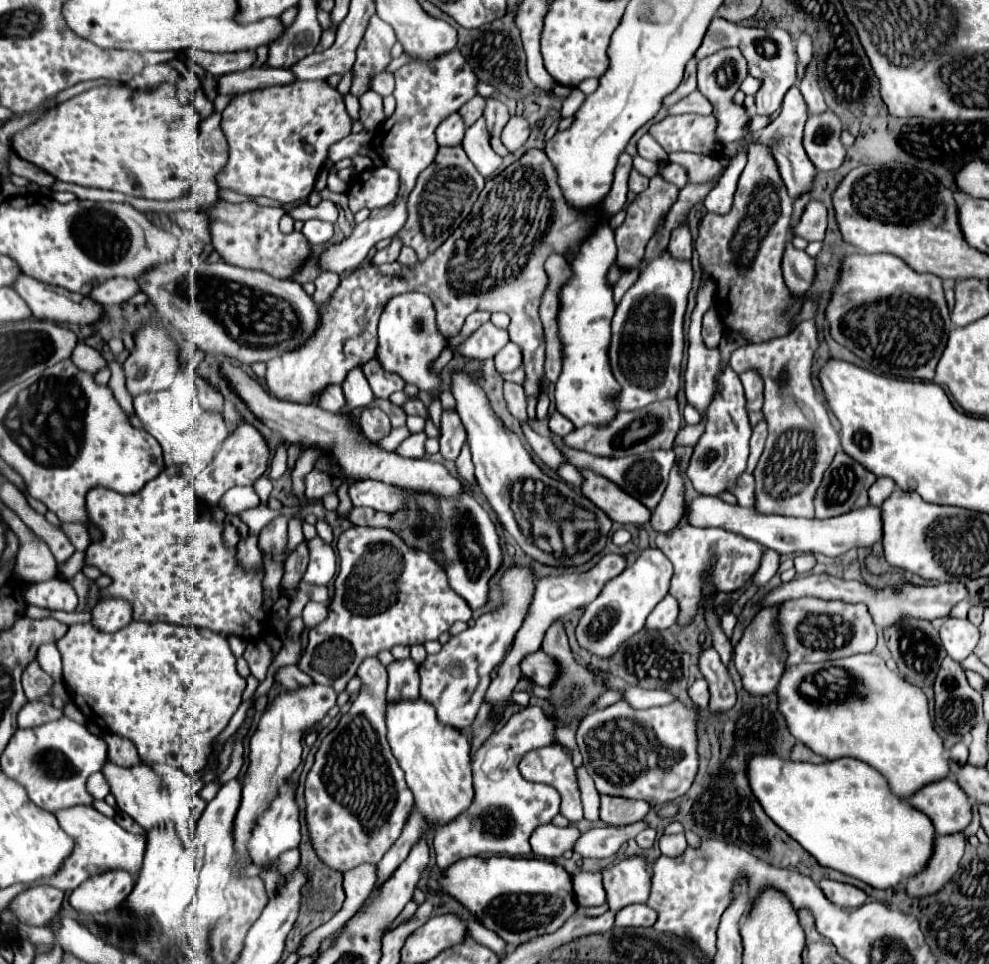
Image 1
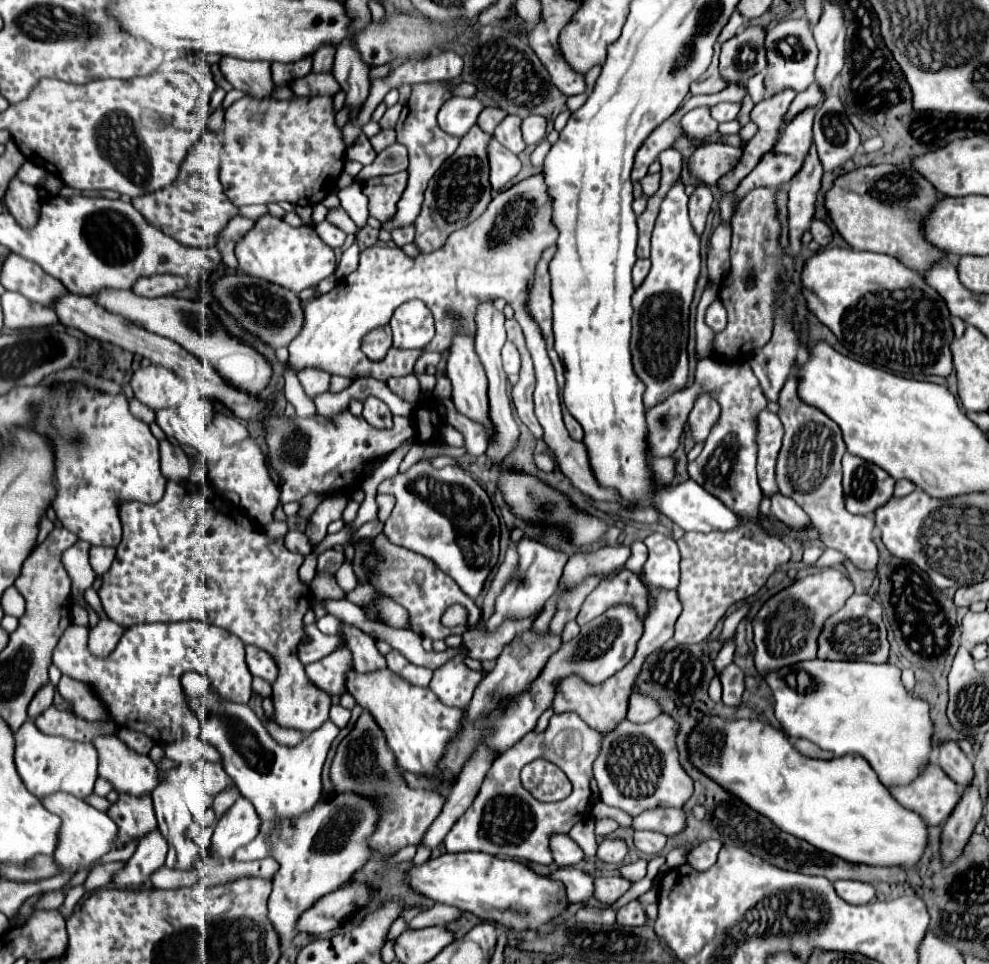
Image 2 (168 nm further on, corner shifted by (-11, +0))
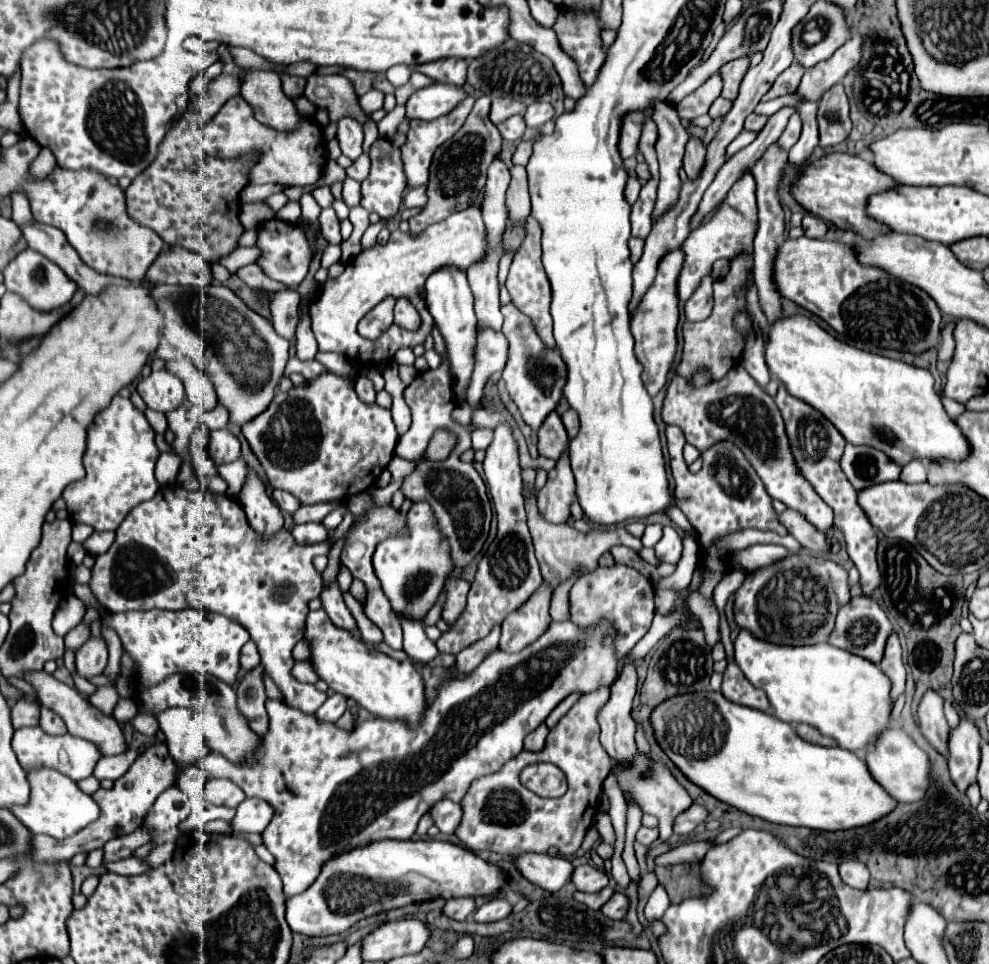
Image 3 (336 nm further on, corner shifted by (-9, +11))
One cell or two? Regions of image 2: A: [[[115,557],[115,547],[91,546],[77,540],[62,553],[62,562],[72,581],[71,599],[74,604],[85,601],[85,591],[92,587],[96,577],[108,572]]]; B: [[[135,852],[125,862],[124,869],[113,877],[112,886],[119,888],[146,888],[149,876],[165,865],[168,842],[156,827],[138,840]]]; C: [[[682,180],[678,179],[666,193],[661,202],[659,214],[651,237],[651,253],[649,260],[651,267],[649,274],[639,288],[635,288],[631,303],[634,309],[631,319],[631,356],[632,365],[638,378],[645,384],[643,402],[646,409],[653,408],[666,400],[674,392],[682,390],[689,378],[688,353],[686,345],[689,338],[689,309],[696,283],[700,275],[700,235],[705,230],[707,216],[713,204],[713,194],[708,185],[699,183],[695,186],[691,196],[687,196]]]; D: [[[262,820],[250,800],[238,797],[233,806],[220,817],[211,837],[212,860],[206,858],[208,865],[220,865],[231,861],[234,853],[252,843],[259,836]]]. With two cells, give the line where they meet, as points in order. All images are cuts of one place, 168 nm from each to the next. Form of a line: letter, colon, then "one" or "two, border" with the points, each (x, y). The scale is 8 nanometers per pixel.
A: two, border (91, 546), (88, 551), (88, 560), (92, 571), (97, 576)
B: one
C: two, border (689, 197), (688, 217), (693, 230), (699, 235)
D: one

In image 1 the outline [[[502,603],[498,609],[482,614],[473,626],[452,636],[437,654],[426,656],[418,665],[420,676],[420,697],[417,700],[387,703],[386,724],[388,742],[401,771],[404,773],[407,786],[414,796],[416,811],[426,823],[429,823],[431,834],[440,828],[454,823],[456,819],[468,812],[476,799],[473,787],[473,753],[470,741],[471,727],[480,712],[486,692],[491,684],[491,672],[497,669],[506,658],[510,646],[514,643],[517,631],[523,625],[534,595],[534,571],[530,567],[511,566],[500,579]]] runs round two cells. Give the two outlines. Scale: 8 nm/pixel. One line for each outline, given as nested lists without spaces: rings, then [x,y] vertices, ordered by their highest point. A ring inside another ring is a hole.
[[[511,566],[500,579],[502,603],[498,609],[482,614],[473,626],[452,636],[437,654],[426,656],[418,665],[420,676],[420,698],[431,704],[436,713],[437,721],[445,727],[455,728],[458,732],[471,734],[471,727],[480,712],[486,692],[491,684],[491,672],[497,669],[506,658],[510,646],[514,643],[517,631],[523,625],[534,595],[534,571],[530,567]]]
[[[417,697],[417,700],[396,704],[387,703],[386,724],[389,746],[414,796],[415,810],[420,813],[426,823],[429,823],[431,834],[436,834],[440,828],[454,823],[461,815],[468,812],[476,799],[476,791],[473,787],[474,755],[470,741],[471,734],[461,733],[455,728],[445,727],[438,723],[434,708],[420,697]]]

